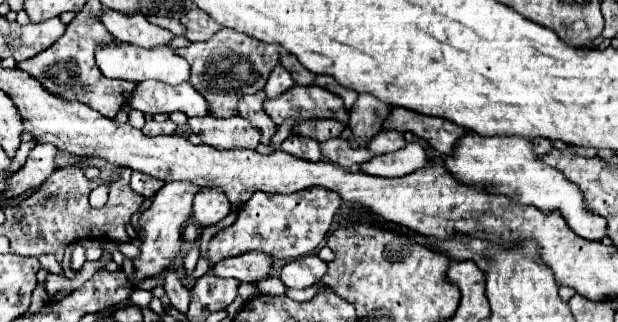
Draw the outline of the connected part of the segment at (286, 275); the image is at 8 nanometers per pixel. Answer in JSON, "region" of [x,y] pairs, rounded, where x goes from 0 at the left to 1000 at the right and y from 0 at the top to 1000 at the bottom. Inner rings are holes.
{"region":[[[502,786],[495,798],[482,798],[469,817],[463,817],[456,829],[453,873],[463,891],[492,898],[492,891],[502,891],[502,885],[515,879],[524,848],[528,848],[528,817],[521,804],[515,804],[515,792]]]}

